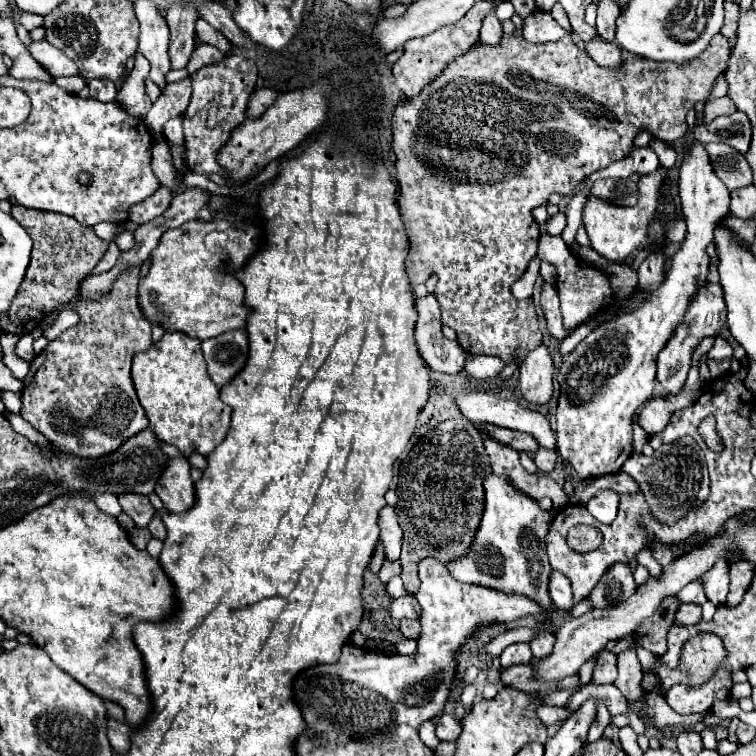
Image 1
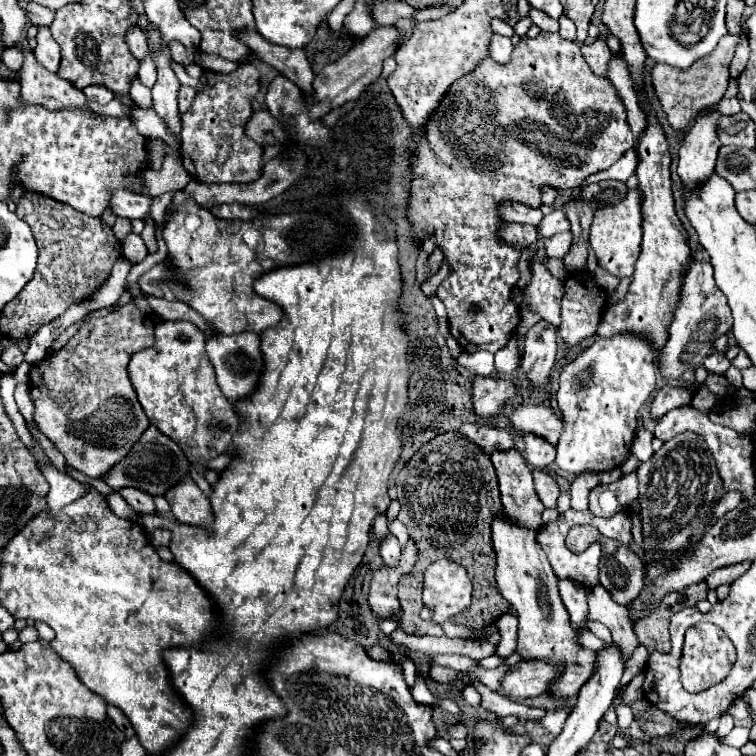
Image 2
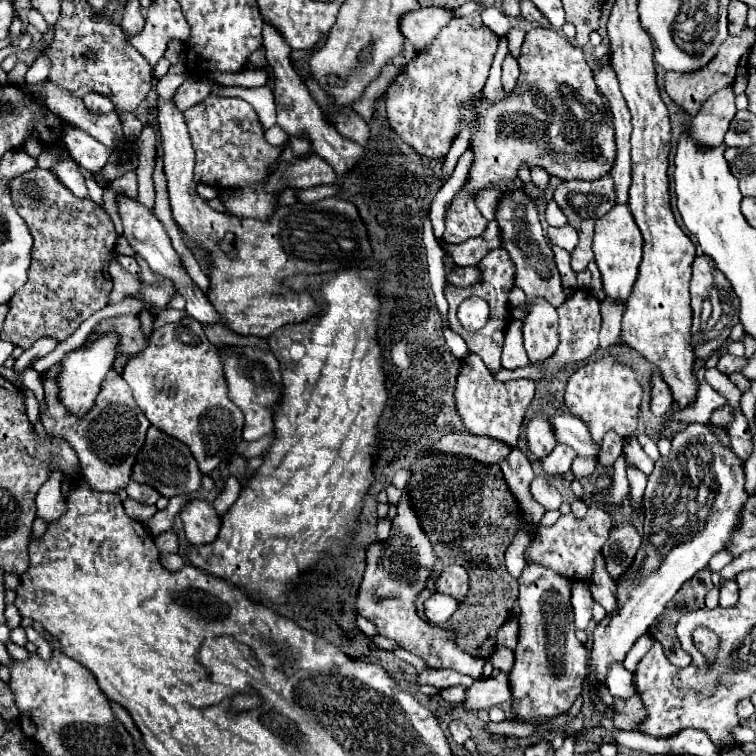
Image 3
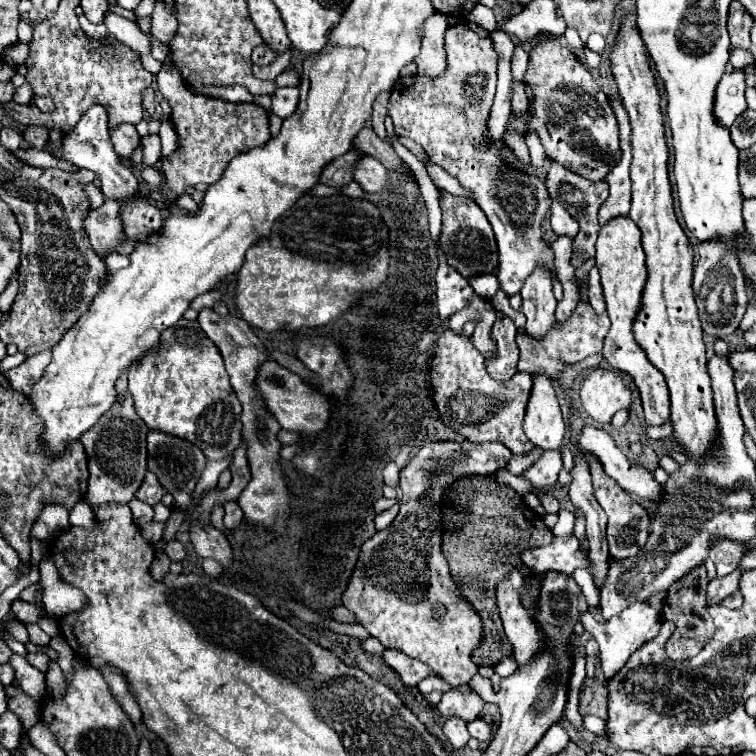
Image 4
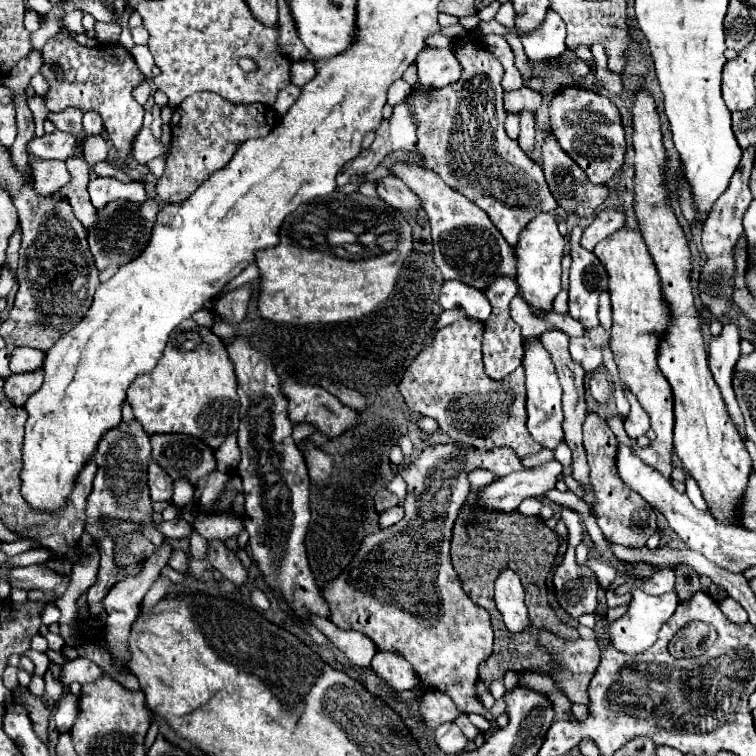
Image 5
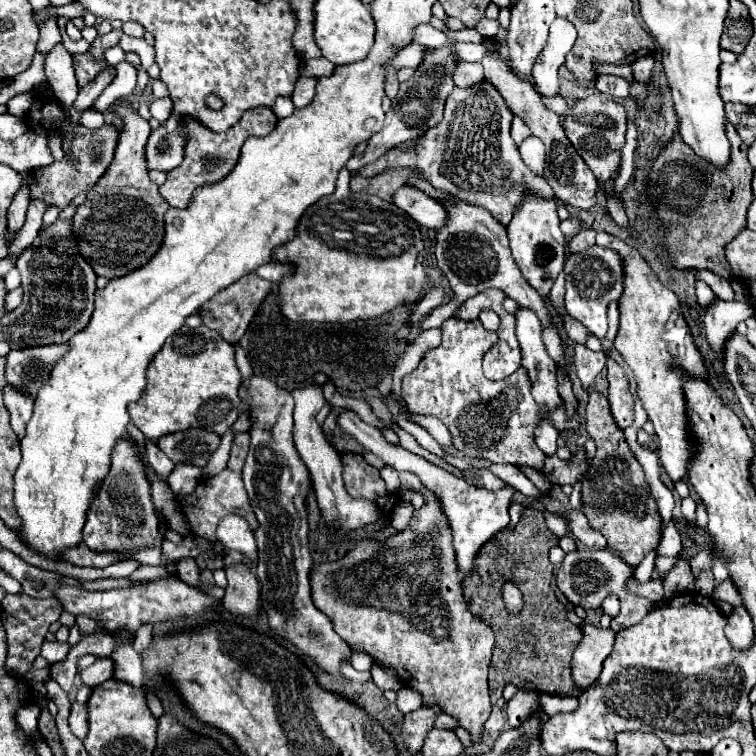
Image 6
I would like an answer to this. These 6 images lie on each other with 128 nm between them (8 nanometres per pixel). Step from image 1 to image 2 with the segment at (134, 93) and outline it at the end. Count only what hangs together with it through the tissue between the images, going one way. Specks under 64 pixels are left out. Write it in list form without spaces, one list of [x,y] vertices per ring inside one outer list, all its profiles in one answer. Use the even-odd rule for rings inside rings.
[[[134,24],[132,28],[128,28],[128,32],[126,32],[126,44],[128,44],[130,52],[132,52],[140,62],[146,58],[146,54],[148,54],[148,44],[146,44],[144,32],[140,32],[140,26],[138,26],[138,24]]]

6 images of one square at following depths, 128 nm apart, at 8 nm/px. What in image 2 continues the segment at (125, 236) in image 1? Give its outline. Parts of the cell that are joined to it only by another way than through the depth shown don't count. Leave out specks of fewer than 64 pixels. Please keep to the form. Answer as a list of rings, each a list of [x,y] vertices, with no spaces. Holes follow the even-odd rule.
[[[130,232],[130,234],[122,240],[122,254],[124,254],[124,256],[130,256],[132,262],[140,262],[140,260],[144,260],[144,256],[148,256],[148,248],[146,248],[144,240],[142,240],[138,234]]]

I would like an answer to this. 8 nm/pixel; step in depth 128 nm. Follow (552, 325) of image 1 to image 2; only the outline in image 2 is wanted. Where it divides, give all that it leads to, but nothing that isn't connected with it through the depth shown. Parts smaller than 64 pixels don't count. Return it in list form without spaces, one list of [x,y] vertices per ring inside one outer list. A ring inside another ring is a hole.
[[[542,258],[530,262],[530,282],[524,290],[528,306],[540,314],[543,320],[558,326],[560,324],[560,302],[564,296],[564,284],[550,274]]]

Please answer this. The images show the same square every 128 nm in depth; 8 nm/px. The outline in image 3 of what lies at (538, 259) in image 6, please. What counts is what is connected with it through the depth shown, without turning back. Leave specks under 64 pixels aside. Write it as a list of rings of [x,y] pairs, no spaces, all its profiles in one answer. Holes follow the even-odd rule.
[[[534,298],[528,306],[522,326],[524,348],[528,352],[530,362],[540,362],[552,356],[552,352],[558,348],[556,328],[558,328],[556,308],[544,298]]]

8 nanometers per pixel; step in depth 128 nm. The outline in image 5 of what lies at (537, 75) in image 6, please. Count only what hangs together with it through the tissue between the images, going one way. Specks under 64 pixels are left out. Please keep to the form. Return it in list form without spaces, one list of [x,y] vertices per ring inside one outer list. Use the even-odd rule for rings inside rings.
[[[550,12],[538,30],[520,38],[530,62],[550,62],[566,52],[566,34],[564,20],[556,12]]]

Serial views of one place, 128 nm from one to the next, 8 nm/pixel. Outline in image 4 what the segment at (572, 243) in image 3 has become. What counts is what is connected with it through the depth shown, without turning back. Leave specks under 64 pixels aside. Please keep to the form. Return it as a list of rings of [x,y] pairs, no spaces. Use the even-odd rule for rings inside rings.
[[[554,202],[552,204],[552,216],[550,216],[550,224],[552,224],[552,230],[560,236],[560,234],[566,234],[566,236],[576,236],[578,234],[578,224],[576,220],[572,220],[572,216],[568,216],[568,212],[558,204]]]

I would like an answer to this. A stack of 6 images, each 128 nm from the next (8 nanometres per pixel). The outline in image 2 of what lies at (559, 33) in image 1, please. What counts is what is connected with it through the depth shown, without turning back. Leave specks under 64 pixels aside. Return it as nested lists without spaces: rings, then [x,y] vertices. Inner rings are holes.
[[[532,8],[528,16],[532,18],[532,22],[534,22],[540,30],[546,30],[546,32],[558,32],[558,20],[552,20],[548,14],[544,14],[544,12]]]

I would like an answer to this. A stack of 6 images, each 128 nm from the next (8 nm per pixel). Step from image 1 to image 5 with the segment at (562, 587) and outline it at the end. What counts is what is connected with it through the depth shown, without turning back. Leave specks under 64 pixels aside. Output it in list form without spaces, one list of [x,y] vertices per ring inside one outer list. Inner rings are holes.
[[[636,588],[632,592],[632,602],[630,602],[628,612],[620,620],[616,620],[616,622],[609,625],[609,637],[612,638],[614,646],[622,652],[628,652],[628,654],[644,652],[646,648],[650,648],[656,642],[658,630],[674,614],[676,606],[678,606],[676,592],[668,592],[664,596],[650,596],[650,594],[642,592],[640,588]]]

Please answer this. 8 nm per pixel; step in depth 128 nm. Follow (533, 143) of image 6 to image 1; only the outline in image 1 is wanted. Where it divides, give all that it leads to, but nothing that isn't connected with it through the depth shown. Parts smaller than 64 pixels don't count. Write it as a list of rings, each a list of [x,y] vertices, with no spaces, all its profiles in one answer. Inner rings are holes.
[[[492,12],[484,18],[482,30],[480,30],[480,42],[482,44],[500,44],[500,40],[502,40],[502,24],[496,20],[496,16]]]

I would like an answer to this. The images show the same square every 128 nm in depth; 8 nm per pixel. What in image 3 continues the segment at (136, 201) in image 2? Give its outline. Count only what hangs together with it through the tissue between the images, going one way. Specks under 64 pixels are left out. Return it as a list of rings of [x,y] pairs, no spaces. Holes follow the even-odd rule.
[[[72,124],[64,126],[64,144],[70,156],[90,172],[100,170],[106,164],[108,156],[112,154],[110,148],[104,148],[104,144],[100,144],[98,140],[88,136],[88,132],[84,132],[82,128],[78,130]]]

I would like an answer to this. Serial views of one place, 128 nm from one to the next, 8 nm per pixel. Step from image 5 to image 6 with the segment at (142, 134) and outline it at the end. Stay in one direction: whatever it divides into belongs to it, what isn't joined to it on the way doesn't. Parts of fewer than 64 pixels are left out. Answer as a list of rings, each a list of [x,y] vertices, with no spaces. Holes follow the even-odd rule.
[[[172,112],[172,116],[162,122],[156,130],[152,130],[146,144],[146,162],[150,170],[172,172],[182,164],[184,148],[188,140],[186,116]]]

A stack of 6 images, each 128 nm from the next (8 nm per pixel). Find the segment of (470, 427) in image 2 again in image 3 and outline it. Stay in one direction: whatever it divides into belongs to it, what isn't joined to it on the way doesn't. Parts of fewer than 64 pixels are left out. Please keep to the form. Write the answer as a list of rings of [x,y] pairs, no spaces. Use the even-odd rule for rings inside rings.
[[[450,432],[434,442],[434,450],[448,456],[468,456],[472,460],[480,460],[482,464],[498,464],[504,456],[508,456],[510,446],[494,438],[472,436],[468,432]]]

